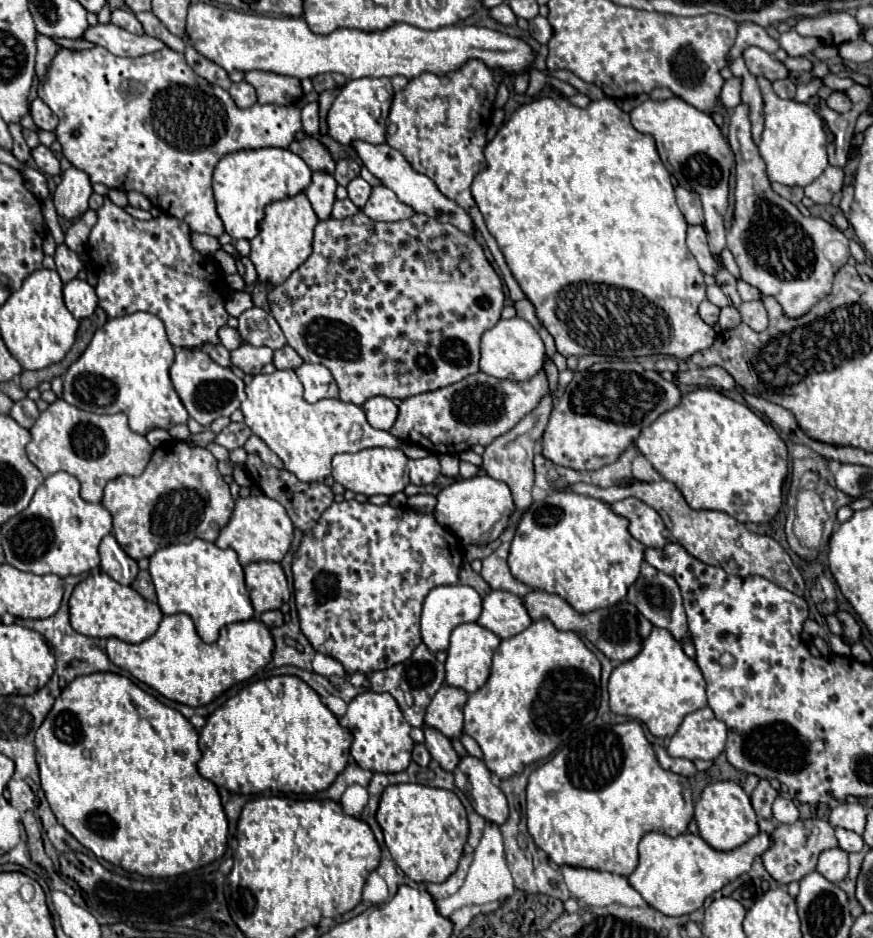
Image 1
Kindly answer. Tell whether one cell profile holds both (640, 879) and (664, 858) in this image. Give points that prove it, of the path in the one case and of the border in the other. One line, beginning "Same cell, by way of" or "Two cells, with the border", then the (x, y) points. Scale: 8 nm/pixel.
Same cell, by way of (637, 881), (641, 886)

